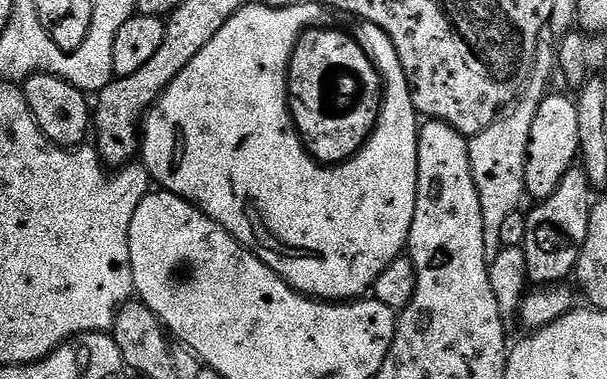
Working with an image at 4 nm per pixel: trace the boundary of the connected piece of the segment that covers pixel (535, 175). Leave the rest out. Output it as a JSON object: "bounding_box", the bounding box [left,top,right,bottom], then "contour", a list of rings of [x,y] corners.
{"bounding_box":[524,93,578,200],"contour":[[[549,93],[545,95],[538,113],[534,117],[534,129],[530,129],[528,156],[526,157],[526,177],[524,189],[533,200],[550,197],[562,179],[578,159],[578,109],[575,98]]]}

